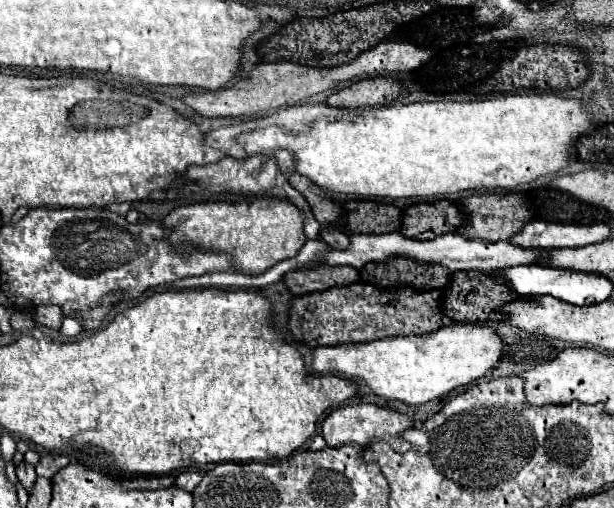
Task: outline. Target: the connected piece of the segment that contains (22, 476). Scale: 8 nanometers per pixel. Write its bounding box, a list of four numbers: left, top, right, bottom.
[17,462,37,492]

